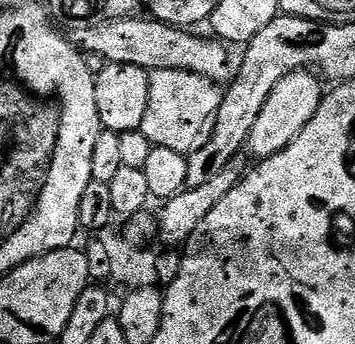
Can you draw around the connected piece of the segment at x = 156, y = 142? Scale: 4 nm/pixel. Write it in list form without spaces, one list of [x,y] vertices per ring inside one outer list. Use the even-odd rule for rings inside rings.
[[[158,70],[149,75],[148,81],[150,102],[146,102],[146,118],[142,118],[139,132],[146,134],[155,147],[178,150],[185,154],[191,152],[194,147],[192,136],[198,135],[200,131],[203,133],[216,115],[221,89],[198,74],[182,70]]]

